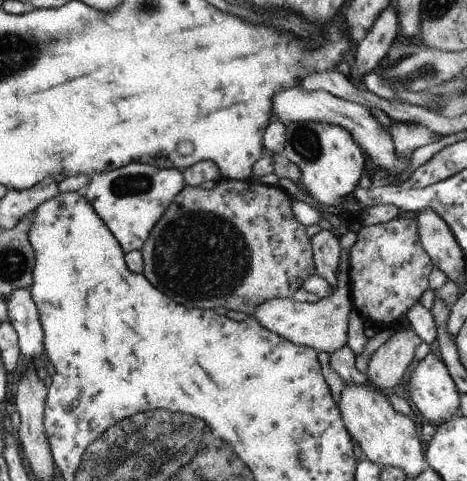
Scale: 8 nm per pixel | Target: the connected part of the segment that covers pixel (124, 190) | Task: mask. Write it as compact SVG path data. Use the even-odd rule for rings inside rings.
M132 164L108 174L100 174L100 178L90 178L82 195L113 232L127 255L132 251L142 250L156 224L163 218L171 202L186 188L186 184L185 174L180 170L166 170L150 164Z

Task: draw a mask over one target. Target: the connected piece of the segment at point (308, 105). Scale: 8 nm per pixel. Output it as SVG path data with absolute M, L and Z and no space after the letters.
M302 88L284 90L284 92L280 92L280 94L274 96L272 112L285 125L295 123L296 121L300 123L302 121L320 121L323 123L336 123L337 125L346 127L351 132L353 138L356 138L356 142L360 144L360 148L368 153L372 170L386 170L389 175L396 175L405 171L410 164L411 157L408 160L396 157L389 128L387 128L387 131L382 130L380 122L376 118L375 111L364 105L338 98L328 91L316 90L316 92L306 92Z

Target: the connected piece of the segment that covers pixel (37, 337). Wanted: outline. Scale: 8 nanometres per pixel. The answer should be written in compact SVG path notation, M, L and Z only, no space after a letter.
M14 289L8 296L7 316L19 335L19 349L34 363L44 351L43 328L29 289Z

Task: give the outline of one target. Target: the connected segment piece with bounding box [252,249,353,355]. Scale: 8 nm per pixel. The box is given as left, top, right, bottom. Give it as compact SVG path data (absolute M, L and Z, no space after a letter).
M341 249L338 254L340 254L338 268L331 272L331 275L336 276L336 290L328 298L313 303L300 301L296 297L273 299L257 307L252 318L256 317L261 325L264 325L269 331L274 331L297 345L308 346L308 348L320 352L328 352L330 355L345 347L348 342L348 314L353 307L348 283L349 249Z

